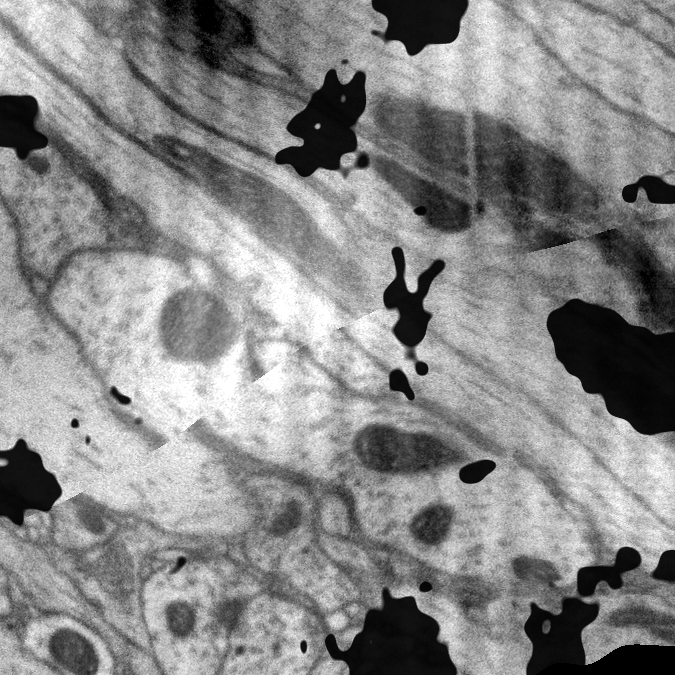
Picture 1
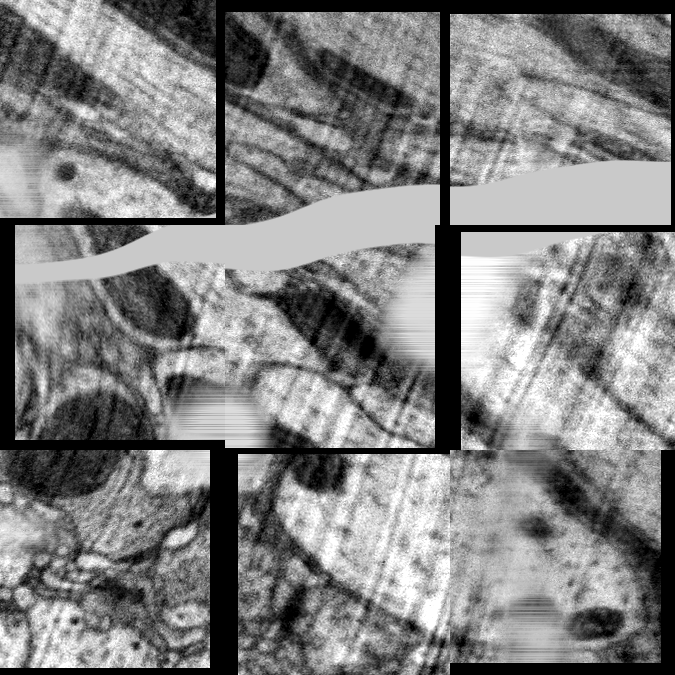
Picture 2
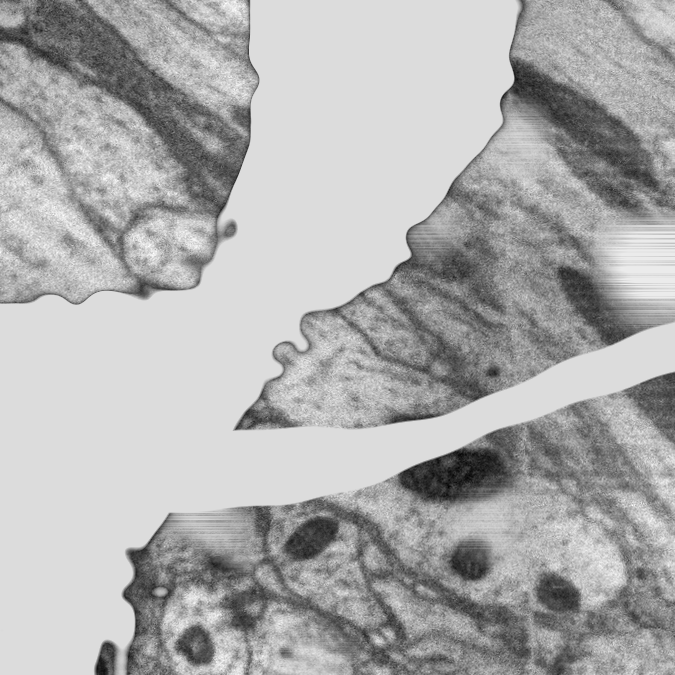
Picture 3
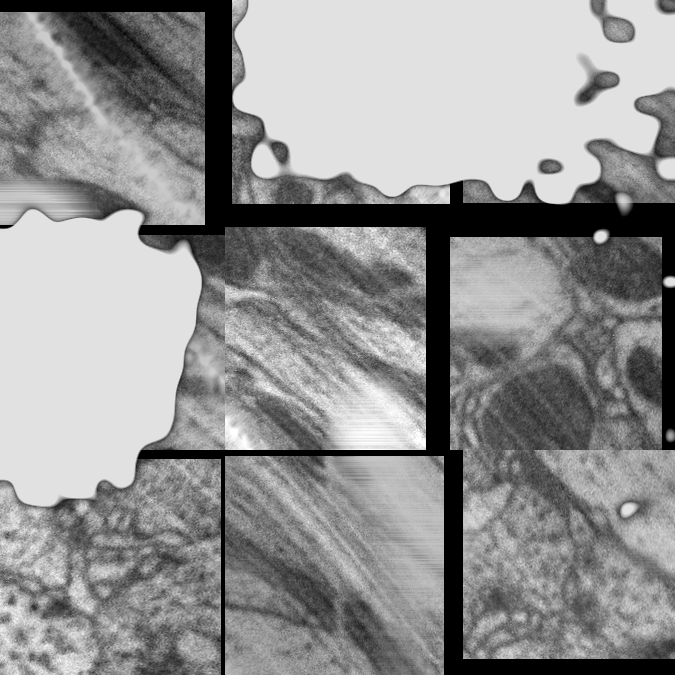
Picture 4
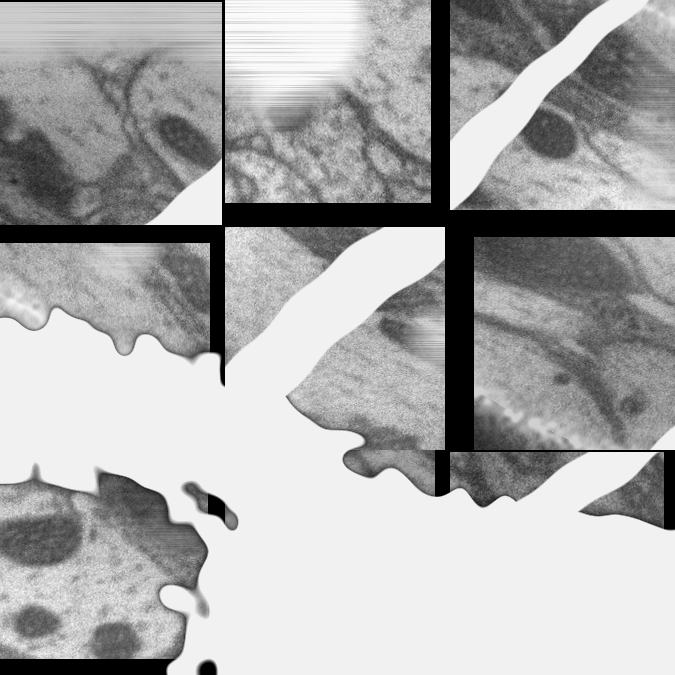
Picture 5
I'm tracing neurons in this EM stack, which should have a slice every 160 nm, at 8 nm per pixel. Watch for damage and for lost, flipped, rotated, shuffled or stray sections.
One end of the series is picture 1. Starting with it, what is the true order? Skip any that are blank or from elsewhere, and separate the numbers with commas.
1, 3, 5, 4, 2

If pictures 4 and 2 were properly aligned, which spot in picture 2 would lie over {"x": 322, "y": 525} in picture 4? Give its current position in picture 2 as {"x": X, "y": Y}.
{"x": 517, "y": 380}

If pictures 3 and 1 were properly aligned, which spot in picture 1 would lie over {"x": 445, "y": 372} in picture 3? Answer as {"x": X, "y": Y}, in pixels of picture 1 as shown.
{"x": 435, "y": 395}

